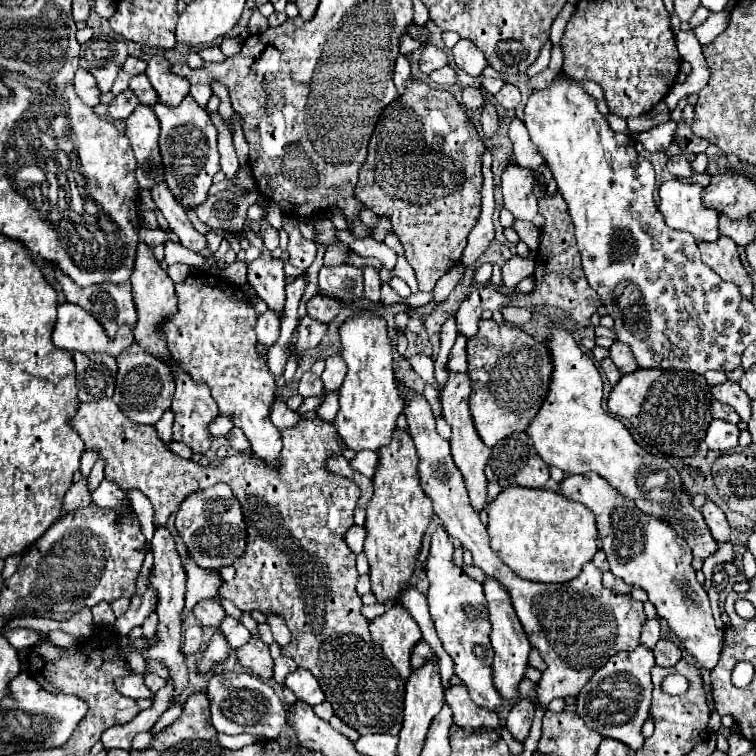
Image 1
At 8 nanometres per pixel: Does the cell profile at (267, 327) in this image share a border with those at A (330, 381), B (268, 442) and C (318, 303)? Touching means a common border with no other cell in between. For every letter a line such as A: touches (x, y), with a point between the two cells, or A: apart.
A: apart
B: touches (255, 331)
C: apart

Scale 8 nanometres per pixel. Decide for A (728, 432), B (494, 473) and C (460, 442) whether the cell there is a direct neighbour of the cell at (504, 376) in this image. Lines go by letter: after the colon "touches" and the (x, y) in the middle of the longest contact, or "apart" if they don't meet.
A: apart
B: touches (507, 436)
C: touches (471, 414)

